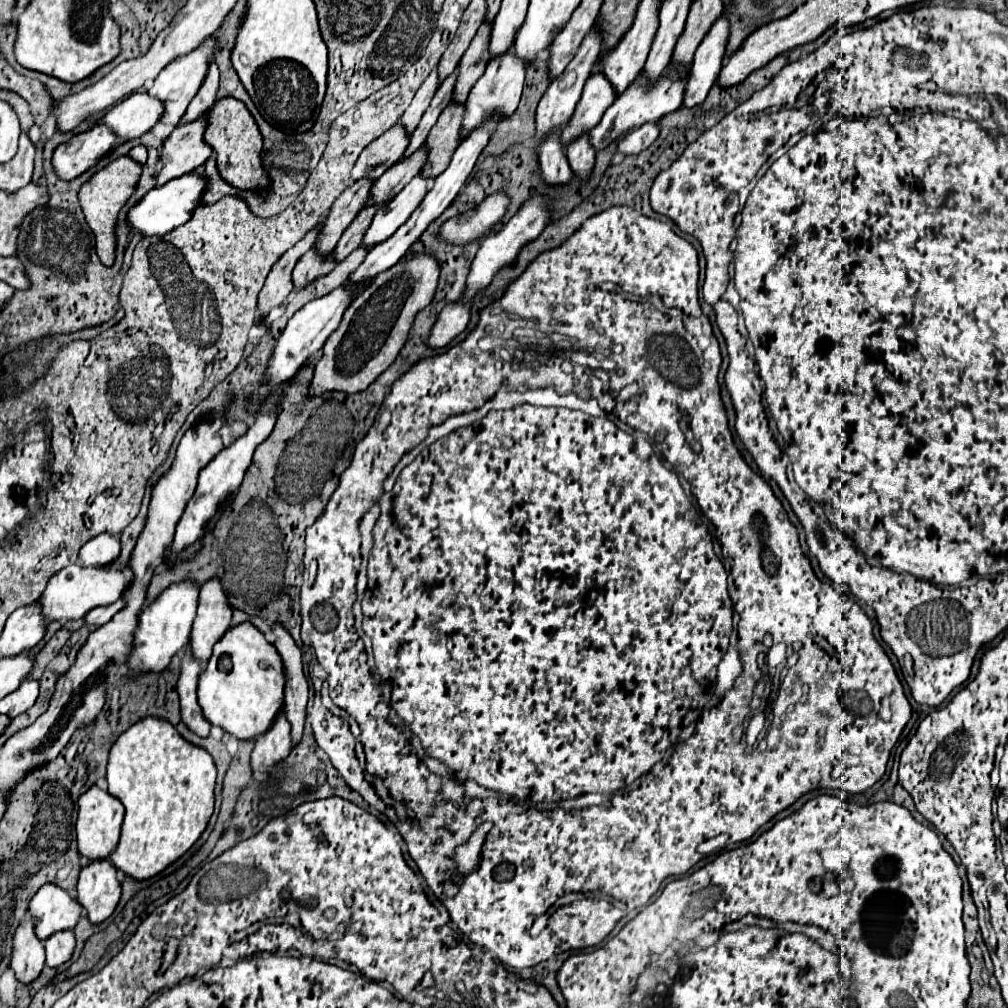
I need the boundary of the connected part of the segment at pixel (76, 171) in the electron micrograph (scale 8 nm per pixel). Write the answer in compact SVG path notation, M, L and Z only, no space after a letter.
M96 124L92 130L74 134L68 142L60 144L52 154L52 166L62 180L72 180L92 168L110 148L116 146L116 134Z

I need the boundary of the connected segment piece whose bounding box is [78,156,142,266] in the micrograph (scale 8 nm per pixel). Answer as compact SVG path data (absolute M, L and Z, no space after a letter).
M120 156L114 162L110 162L108 166L104 166L102 170L94 172L90 176L90 180L86 180L82 184L82 188L80 188L80 192L78 192L80 206L84 210L86 222L88 222L88 226L92 228L92 232L96 236L96 252L98 252L98 258L106 266L114 262L114 246L116 246L114 226L116 226L116 216L118 216L120 208L124 206L124 202L132 196L140 172L142 172L142 166L138 166L136 160L132 160L130 156Z

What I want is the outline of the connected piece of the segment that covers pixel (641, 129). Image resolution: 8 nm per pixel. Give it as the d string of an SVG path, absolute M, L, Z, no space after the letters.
M642 124L634 130L630 130L620 142L618 142L618 152L622 154L640 154L642 150L646 150L654 140L658 138L658 130L656 124Z

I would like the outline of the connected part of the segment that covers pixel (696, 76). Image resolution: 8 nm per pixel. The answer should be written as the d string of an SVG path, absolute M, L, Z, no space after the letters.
M724 12L710 28L710 32L704 36L702 44L698 46L694 60L692 60L692 72L690 80L686 84L684 94L684 106L696 106L704 102L708 90L718 80L722 60L726 54L726 44L730 36L730 14Z

